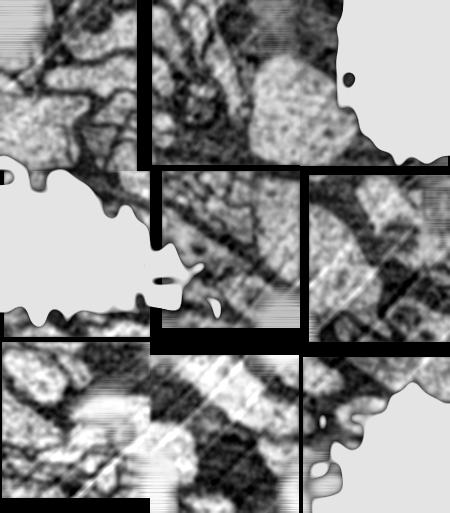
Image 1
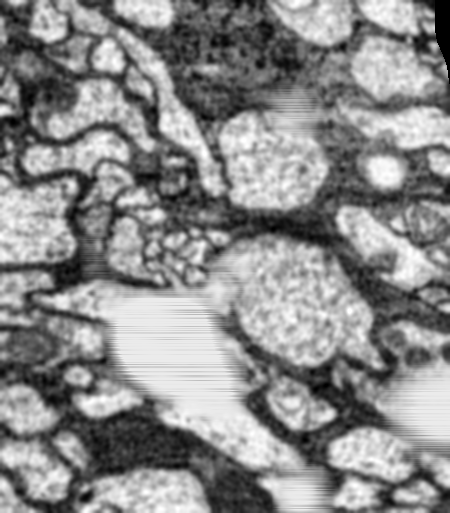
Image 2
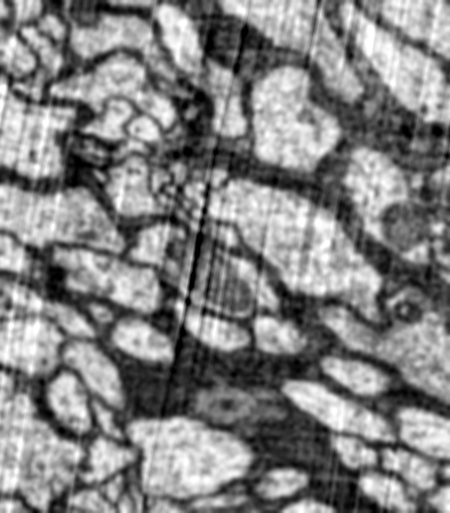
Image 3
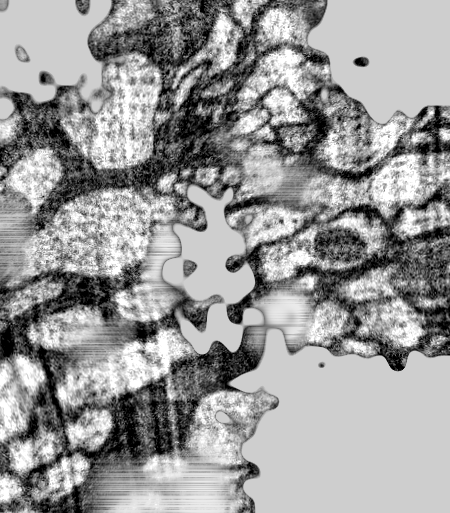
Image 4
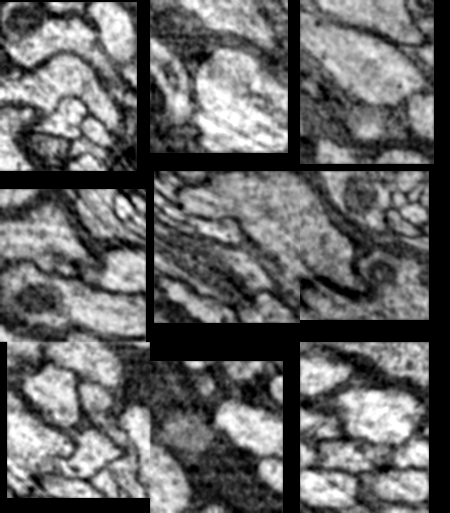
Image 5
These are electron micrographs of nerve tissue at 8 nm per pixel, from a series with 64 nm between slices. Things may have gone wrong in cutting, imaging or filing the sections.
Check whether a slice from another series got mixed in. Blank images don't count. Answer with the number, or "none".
none

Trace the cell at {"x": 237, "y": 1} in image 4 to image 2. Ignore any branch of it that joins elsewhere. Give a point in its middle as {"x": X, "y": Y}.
{"x": 108, "y": 58}

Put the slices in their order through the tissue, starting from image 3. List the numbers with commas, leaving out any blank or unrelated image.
3, 5, 4, 1, 2

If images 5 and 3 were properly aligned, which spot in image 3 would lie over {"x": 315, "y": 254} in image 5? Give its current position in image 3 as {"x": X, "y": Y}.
{"x": 341, "y": 281}

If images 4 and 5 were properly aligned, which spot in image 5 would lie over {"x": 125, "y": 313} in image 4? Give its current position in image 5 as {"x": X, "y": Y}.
{"x": 249, "y": 365}

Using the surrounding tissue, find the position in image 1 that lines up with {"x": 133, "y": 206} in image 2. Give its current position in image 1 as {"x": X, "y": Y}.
{"x": 157, "y": 128}

